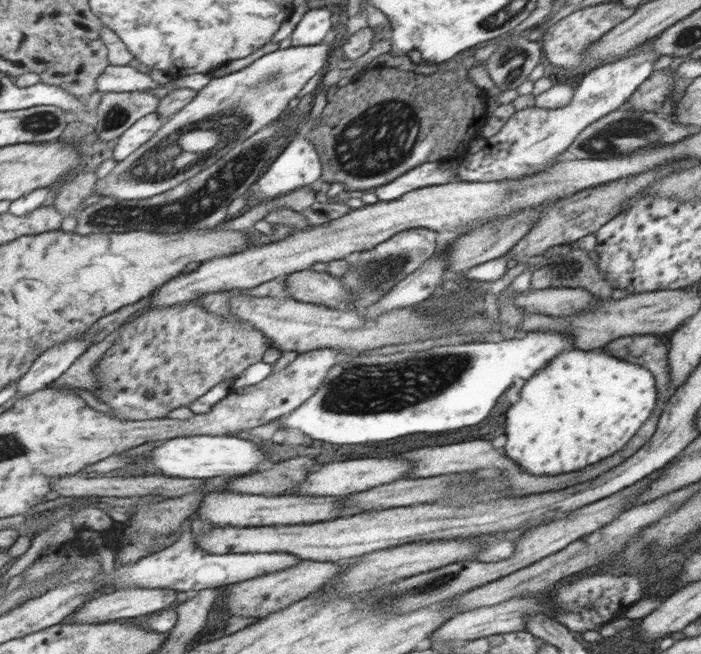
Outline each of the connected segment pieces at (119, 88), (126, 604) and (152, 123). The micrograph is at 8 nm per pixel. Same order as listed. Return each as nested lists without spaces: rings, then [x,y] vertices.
[[[109,65],[107,71],[100,76],[97,88],[101,92],[133,92],[133,91],[147,91],[151,88],[163,86],[168,89],[173,89],[173,82],[175,78],[167,83],[160,85],[155,83],[155,80],[146,72],[141,71],[138,67],[133,68],[129,65],[117,66]]]
[[[131,588],[111,594],[100,594],[84,603],[70,615],[67,623],[101,624],[134,616],[145,616],[175,605],[177,591],[173,589]]]
[[[159,113],[149,114],[140,118],[129,130],[125,131],[115,146],[114,159],[121,162],[129,158],[136,150],[145,146],[156,134],[167,119]]]

